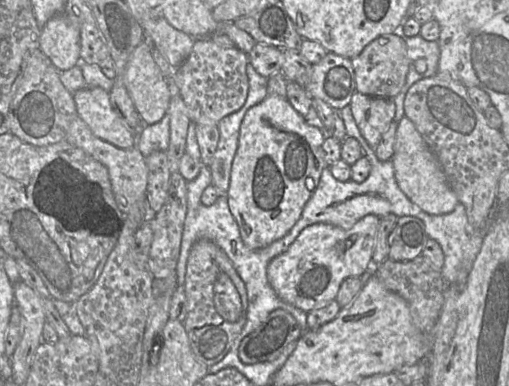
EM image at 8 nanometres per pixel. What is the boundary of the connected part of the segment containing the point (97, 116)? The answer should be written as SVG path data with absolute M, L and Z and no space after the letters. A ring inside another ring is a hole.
M88 86L76 91L73 98L78 116L96 137L121 149L129 149L135 146L135 135L112 109L107 91L100 87Z

